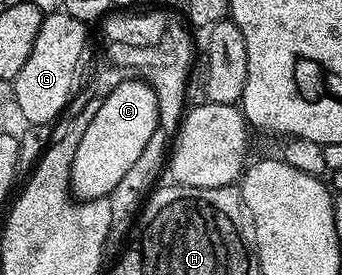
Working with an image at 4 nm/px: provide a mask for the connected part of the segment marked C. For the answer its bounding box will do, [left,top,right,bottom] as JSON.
[71,77,159,200]

